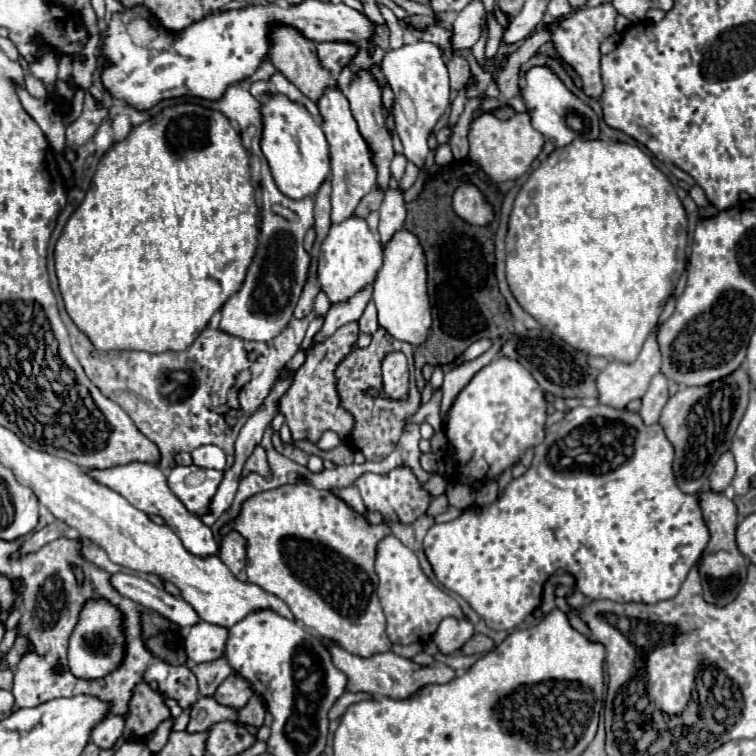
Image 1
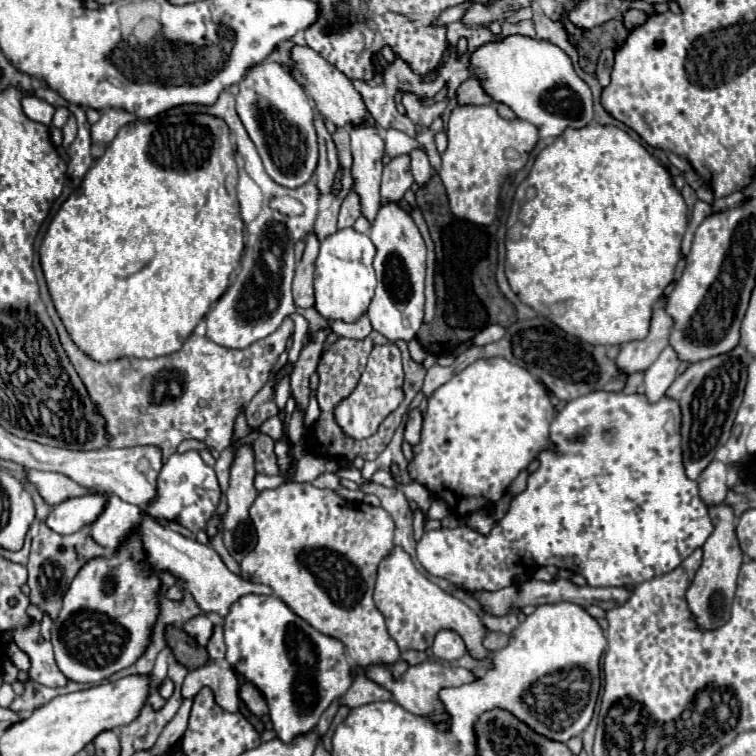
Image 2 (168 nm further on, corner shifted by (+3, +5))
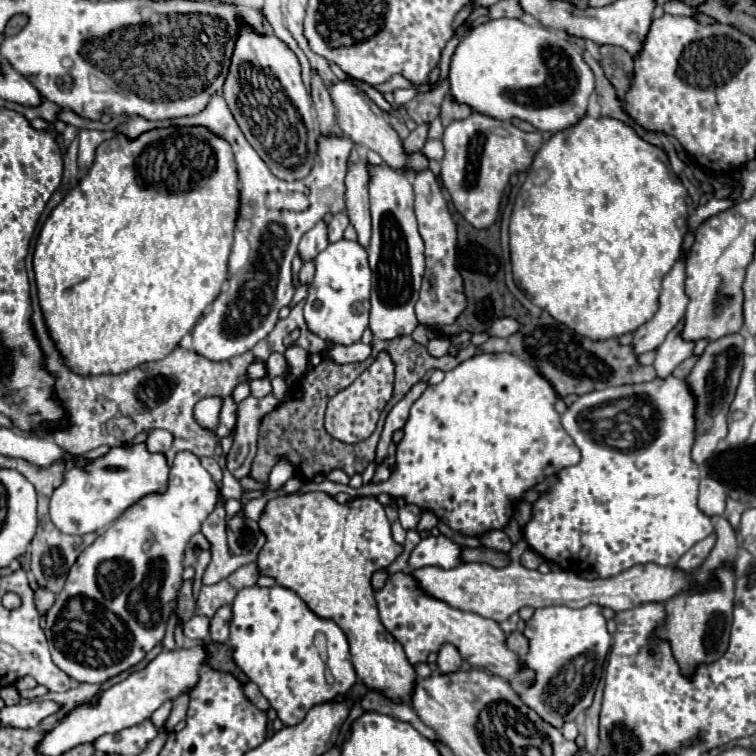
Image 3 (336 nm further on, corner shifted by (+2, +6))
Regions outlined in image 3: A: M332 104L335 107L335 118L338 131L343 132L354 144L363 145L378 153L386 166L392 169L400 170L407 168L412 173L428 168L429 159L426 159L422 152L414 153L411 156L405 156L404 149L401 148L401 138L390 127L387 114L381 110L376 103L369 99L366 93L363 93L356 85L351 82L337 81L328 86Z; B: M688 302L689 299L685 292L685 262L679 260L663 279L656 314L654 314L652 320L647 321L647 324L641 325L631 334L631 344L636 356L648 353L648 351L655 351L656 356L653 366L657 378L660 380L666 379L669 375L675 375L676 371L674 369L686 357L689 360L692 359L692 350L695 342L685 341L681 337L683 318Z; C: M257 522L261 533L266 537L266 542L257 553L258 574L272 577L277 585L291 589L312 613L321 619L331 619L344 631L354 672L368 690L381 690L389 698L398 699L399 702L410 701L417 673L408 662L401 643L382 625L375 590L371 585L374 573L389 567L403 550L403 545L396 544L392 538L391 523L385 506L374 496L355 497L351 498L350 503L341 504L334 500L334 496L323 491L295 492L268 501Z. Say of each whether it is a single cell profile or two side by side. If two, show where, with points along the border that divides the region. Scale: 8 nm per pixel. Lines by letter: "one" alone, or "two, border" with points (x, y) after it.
A: one
B: two, border (682, 320), (667, 333), (656, 351)
C: one

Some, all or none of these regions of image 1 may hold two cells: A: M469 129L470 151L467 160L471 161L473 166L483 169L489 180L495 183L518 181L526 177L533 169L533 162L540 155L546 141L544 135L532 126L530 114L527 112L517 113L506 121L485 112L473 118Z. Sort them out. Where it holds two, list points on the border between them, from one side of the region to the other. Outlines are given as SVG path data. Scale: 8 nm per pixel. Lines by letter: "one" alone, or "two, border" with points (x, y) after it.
A: one

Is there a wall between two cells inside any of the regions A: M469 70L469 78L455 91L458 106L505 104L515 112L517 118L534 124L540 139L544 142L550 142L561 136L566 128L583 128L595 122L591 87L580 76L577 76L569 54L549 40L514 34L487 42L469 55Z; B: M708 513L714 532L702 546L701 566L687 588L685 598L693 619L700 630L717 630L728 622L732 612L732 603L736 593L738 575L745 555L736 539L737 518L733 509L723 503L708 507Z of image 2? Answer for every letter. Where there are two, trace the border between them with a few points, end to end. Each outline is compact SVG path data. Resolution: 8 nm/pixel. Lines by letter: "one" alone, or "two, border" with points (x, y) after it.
A: two, border (470, 75), (472, 74), (477, 79), (482, 90), (493, 102)
B: one

